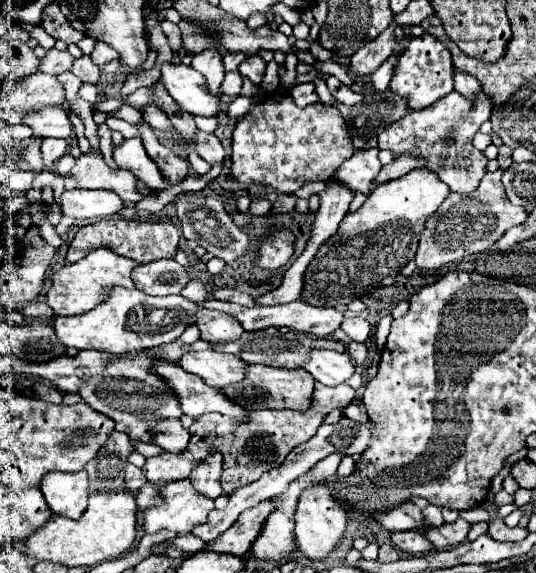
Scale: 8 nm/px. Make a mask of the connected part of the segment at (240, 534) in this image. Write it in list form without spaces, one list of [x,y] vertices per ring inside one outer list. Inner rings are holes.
[[[262,500],[258,506],[242,512],[238,516],[238,520],[232,524],[232,528],[228,528],[222,536],[218,536],[216,540],[208,542],[208,546],[204,550],[216,550],[216,552],[230,552],[236,556],[242,556],[246,552],[250,552],[250,546],[254,544],[254,540],[260,536],[260,532],[264,530],[264,522],[270,516],[270,512],[274,512],[274,500]]]

